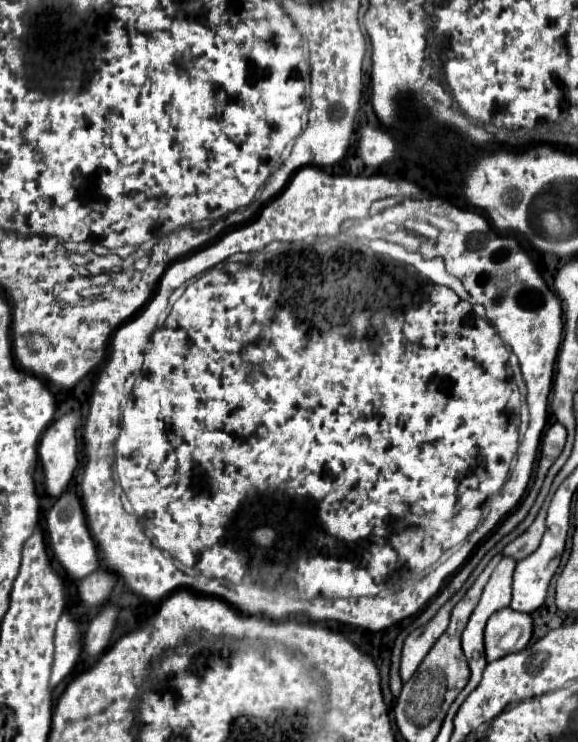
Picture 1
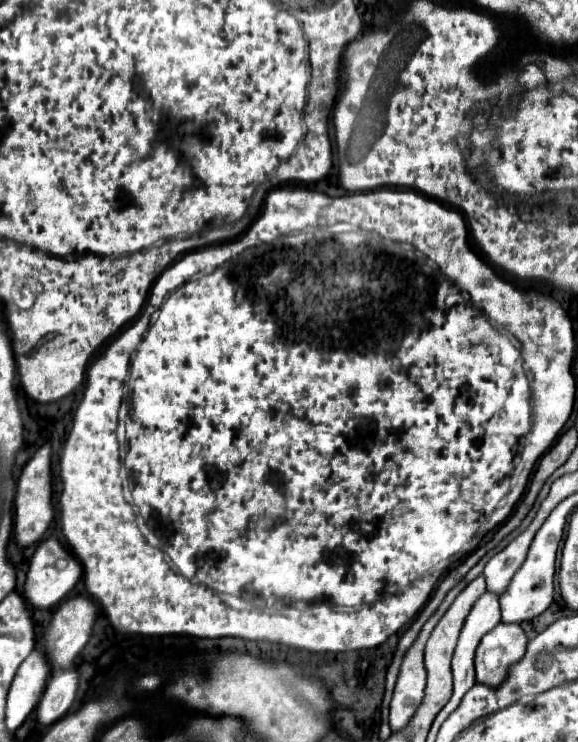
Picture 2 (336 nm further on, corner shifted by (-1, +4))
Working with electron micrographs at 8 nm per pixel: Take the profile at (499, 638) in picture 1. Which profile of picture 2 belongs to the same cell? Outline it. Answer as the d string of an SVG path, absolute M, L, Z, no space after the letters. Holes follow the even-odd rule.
M497 624L483 636L475 654L475 680L485 686L501 686L509 668L517 664L527 650L527 636L519 624Z

